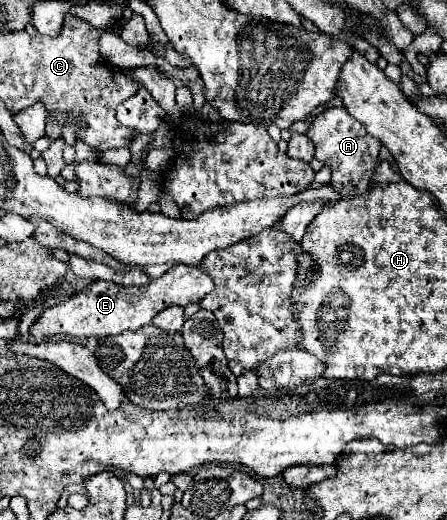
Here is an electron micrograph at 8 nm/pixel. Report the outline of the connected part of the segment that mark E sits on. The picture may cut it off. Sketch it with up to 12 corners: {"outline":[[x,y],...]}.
{"outline":[[173,266],[145,286],[95,280],[47,308],[36,342],[137,330],[199,302],[213,280]]}

